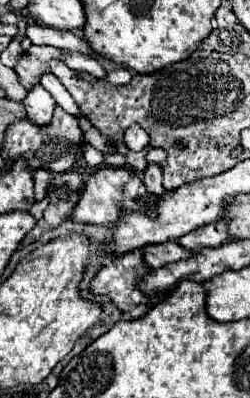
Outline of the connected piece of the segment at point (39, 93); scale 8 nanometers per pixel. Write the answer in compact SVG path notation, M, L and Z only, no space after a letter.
M35 85L27 93L23 105L25 105L25 111L27 111L29 121L39 123L39 127L51 123L51 115L55 111L55 99L41 85Z

